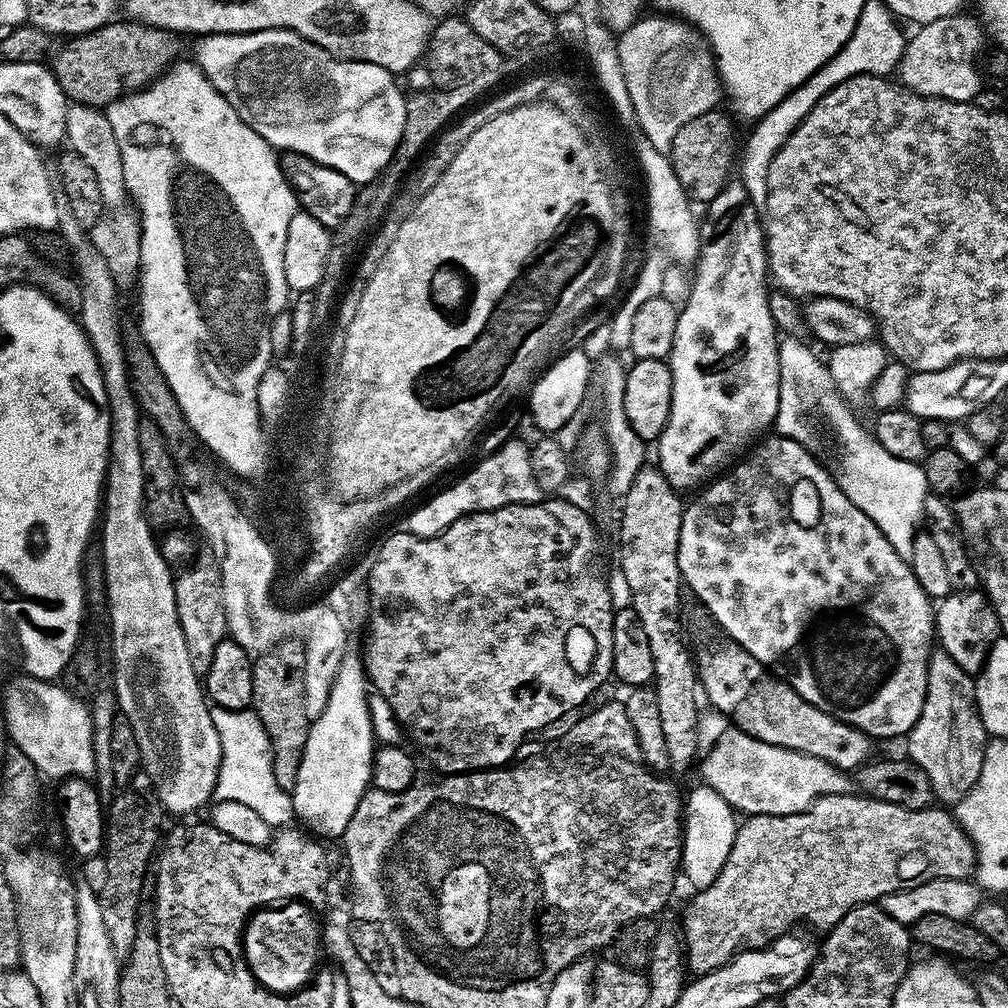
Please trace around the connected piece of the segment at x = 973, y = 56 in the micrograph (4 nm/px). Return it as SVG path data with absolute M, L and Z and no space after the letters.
M964 15L942 17L929 24L919 25L915 29L917 32L907 37L900 59L898 80L908 91L963 104L975 101L982 87L982 68L978 61L982 56L980 51L984 48L986 32L975 15Z

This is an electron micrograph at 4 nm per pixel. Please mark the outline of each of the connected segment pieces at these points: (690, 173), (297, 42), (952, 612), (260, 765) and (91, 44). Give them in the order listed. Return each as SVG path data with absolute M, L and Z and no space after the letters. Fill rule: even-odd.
M713 110L699 114L690 122L682 126L682 130L675 135L670 159L674 174L681 183L682 190L692 202L707 202L718 198L718 194L730 182L728 171L733 171L734 157L738 152L736 132L732 129L733 117L727 111ZM732 155L733 160L732 160Z
M285 28L242 35L206 35L197 37L193 44L193 63L199 65L246 126L277 151L302 153L320 165L338 170L358 186L373 183L395 159L405 132L408 103L395 82L397 79L384 67L336 59L316 43Z
M973 590L971 592L953 591L951 594L941 599L934 608L934 636L940 644L939 647L969 674L979 673L983 668L985 660L988 658L988 652L996 643L1001 635L1000 619L997 618L995 610L983 591Z
M213 707L214 727L221 739L221 766L217 784L213 788L212 800L216 802L238 802L250 806L262 819L273 826L288 826L293 823L292 798L280 788L274 776L274 762L270 738L255 711L226 710Z
M116 18L92 32L65 39L61 43L64 45L55 49L50 67L69 101L104 110L129 92L147 88L177 63L180 40L177 33L151 28L137 20Z

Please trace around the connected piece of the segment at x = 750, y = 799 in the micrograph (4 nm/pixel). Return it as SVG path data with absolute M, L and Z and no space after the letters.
M708 710L699 717L696 725L696 746L698 765L704 775L703 783L722 796L737 813L748 816L789 816L804 812L822 796L847 796L853 791L854 784L847 771L835 768L830 762L807 756L782 746L755 740L741 728L737 728L727 716L718 711Z

